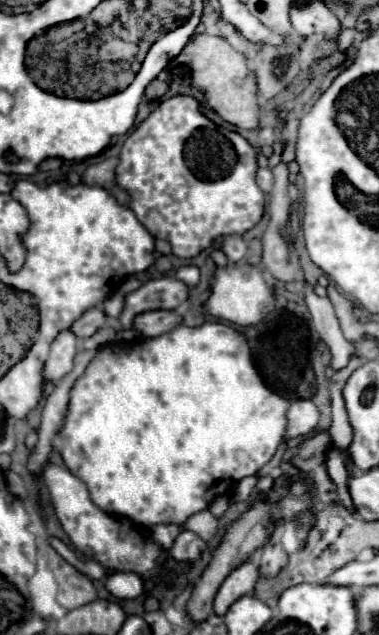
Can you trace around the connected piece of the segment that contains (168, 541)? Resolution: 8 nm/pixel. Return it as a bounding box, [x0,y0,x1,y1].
[149,523,185,549]

